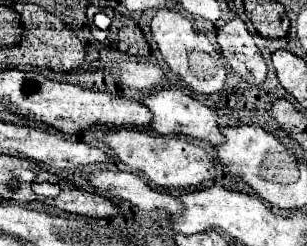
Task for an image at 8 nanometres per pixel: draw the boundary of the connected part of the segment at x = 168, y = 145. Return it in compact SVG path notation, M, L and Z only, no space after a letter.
M118 128L110 130L100 136L100 142L108 148L108 152L130 166L132 170L142 172L154 186L184 190L188 186L198 186L206 180L214 180L214 160L208 152L188 140L182 138L164 138L164 136L150 136L146 132L138 132L132 128Z

